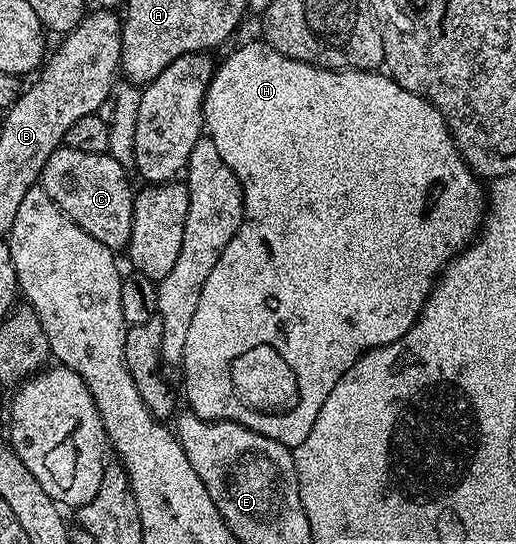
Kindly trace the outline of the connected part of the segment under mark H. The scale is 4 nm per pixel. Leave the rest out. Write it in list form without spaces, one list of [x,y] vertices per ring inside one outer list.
[[[265,41],[259,43],[246,43],[239,51],[234,51],[223,63],[217,64],[212,81],[208,85],[206,100],[202,106],[202,117],[204,120],[204,131],[209,139],[216,145],[216,153],[220,153],[222,163],[232,169],[234,176],[238,178],[242,185],[242,220],[240,229],[236,229],[236,237],[224,245],[224,253],[220,253],[220,261],[216,261],[216,266],[212,268],[212,273],[208,273],[208,281],[204,281],[204,289],[200,292],[200,301],[196,304],[196,313],[192,316],[192,322],[188,329],[188,337],[184,340],[184,357],[180,364],[182,379],[186,382],[186,399],[189,410],[202,419],[212,419],[215,421],[225,421],[227,423],[239,423],[264,437],[272,437],[280,441],[285,447],[291,449],[298,447],[312,433],[312,425],[316,425],[316,417],[320,417],[320,408],[324,406],[324,401],[328,401],[328,393],[336,389],[336,381],[344,377],[344,373],[355,361],[363,355],[365,351],[370,351],[374,347],[383,347],[408,333],[412,325],[418,320],[418,315],[426,303],[430,291],[433,289],[443,268],[459,251],[470,246],[472,237],[479,234],[484,222],[484,212],[488,207],[488,199],[484,194],[484,187],[481,187],[479,176],[471,171],[470,166],[462,159],[462,154],[458,151],[458,146],[454,144],[454,139],[450,135],[448,125],[444,121],[442,114],[416,93],[408,93],[398,82],[391,79],[389,74],[379,73],[378,71],[329,71],[326,67],[313,67],[310,63],[301,63],[295,59],[287,59],[281,55],[275,47],[271,47]]]

